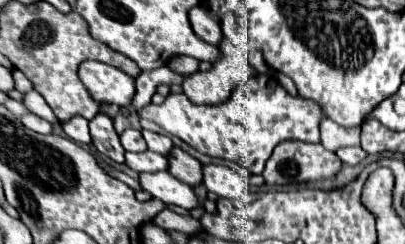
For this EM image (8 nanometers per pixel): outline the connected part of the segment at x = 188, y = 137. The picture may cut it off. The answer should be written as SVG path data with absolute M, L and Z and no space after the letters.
M253 74L221 104L199 106L193 104L185 94L169 94L159 106L147 104L139 112L139 116L157 122L169 134L179 136L183 142L207 156L233 160L245 166L251 174L261 174L265 162L279 142L319 142L319 118L323 116L323 112L311 100L289 96L275 78L267 74Z

